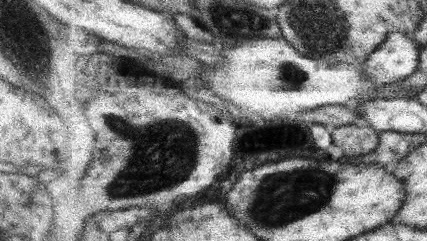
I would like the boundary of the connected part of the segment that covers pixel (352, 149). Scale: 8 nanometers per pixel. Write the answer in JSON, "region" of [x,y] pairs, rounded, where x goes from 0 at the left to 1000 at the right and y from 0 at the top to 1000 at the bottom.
{"region":[[[822,515],[789,527],[778,548],[782,598],[799,618],[808,651],[864,643],[890,593],[890,548],[869,523]]]}

